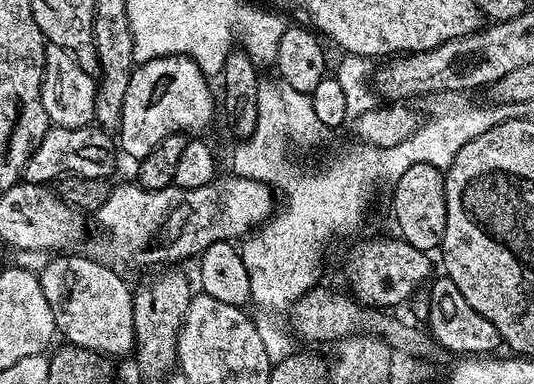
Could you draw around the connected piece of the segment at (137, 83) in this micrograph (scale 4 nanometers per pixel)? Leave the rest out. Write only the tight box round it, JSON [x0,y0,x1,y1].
[119,54,213,160]

